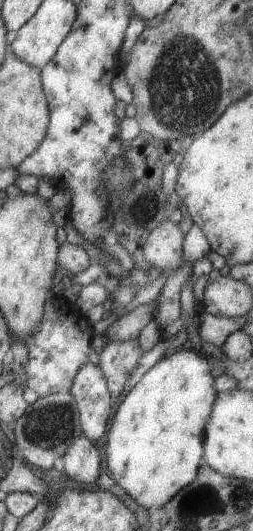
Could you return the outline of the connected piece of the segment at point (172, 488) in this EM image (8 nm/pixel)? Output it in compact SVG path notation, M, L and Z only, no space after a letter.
M187 346L177 349L152 365L140 377L140 381L128 391L112 417L106 435L107 472L128 497L149 513L168 503L174 495L189 485L204 463L204 429L217 397L213 387L214 378L210 375L211 366L212 361L206 355L198 355Z

